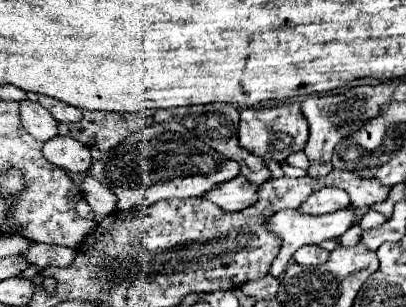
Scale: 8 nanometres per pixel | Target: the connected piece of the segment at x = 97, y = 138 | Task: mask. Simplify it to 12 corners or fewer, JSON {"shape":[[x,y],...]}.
{"shape":[[83,111],[59,135],[107,151],[153,125],[153,111]]}

